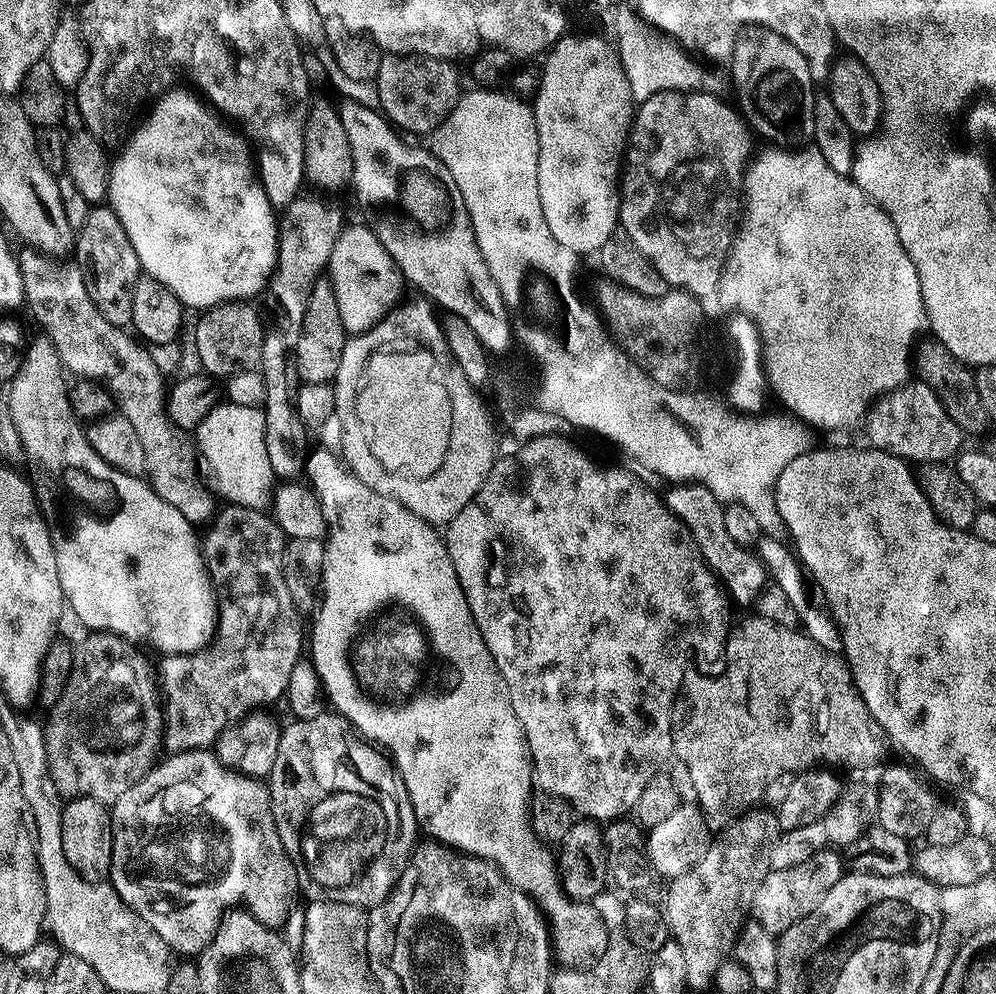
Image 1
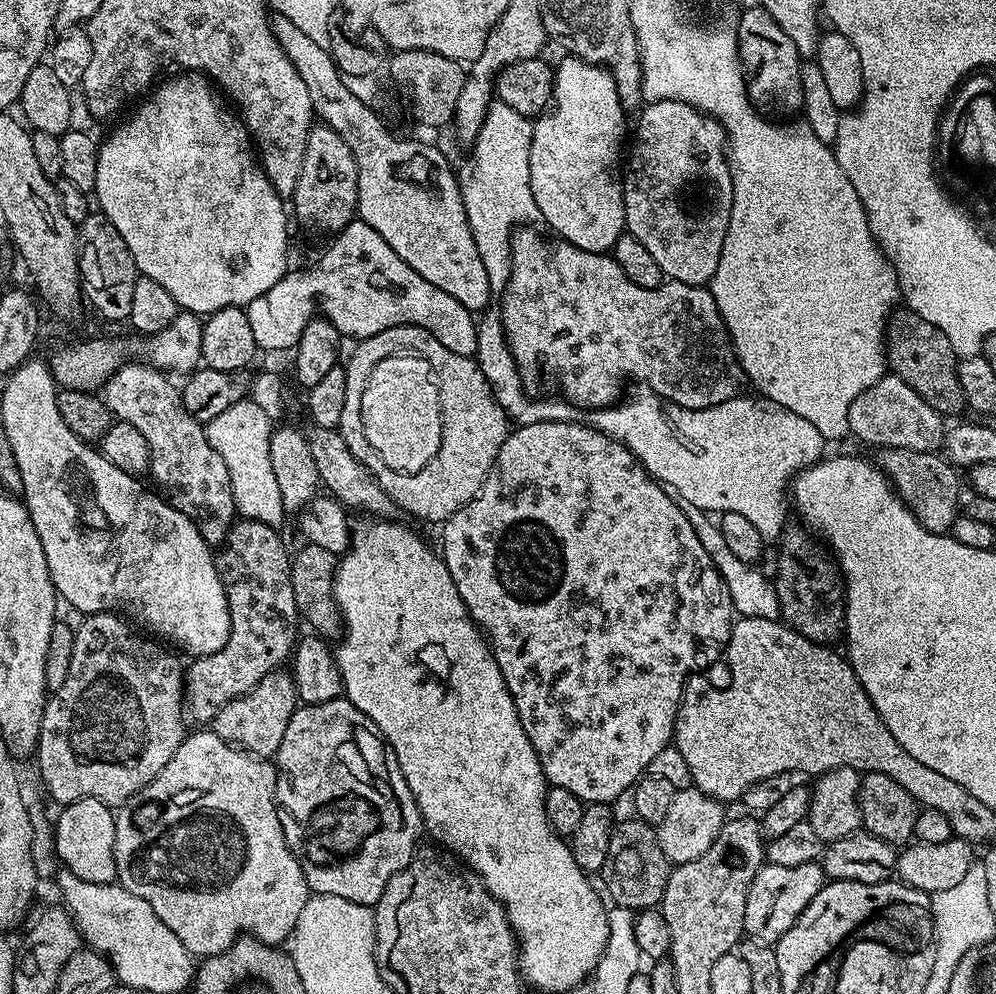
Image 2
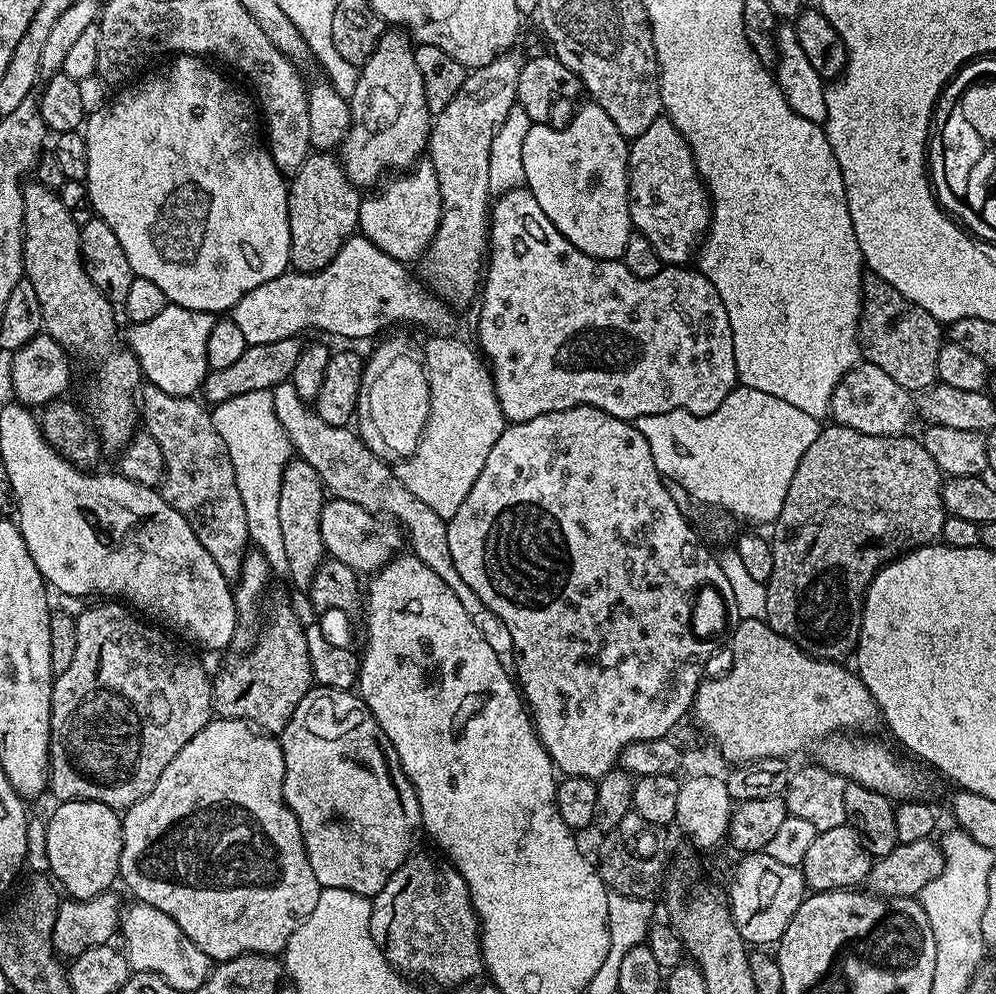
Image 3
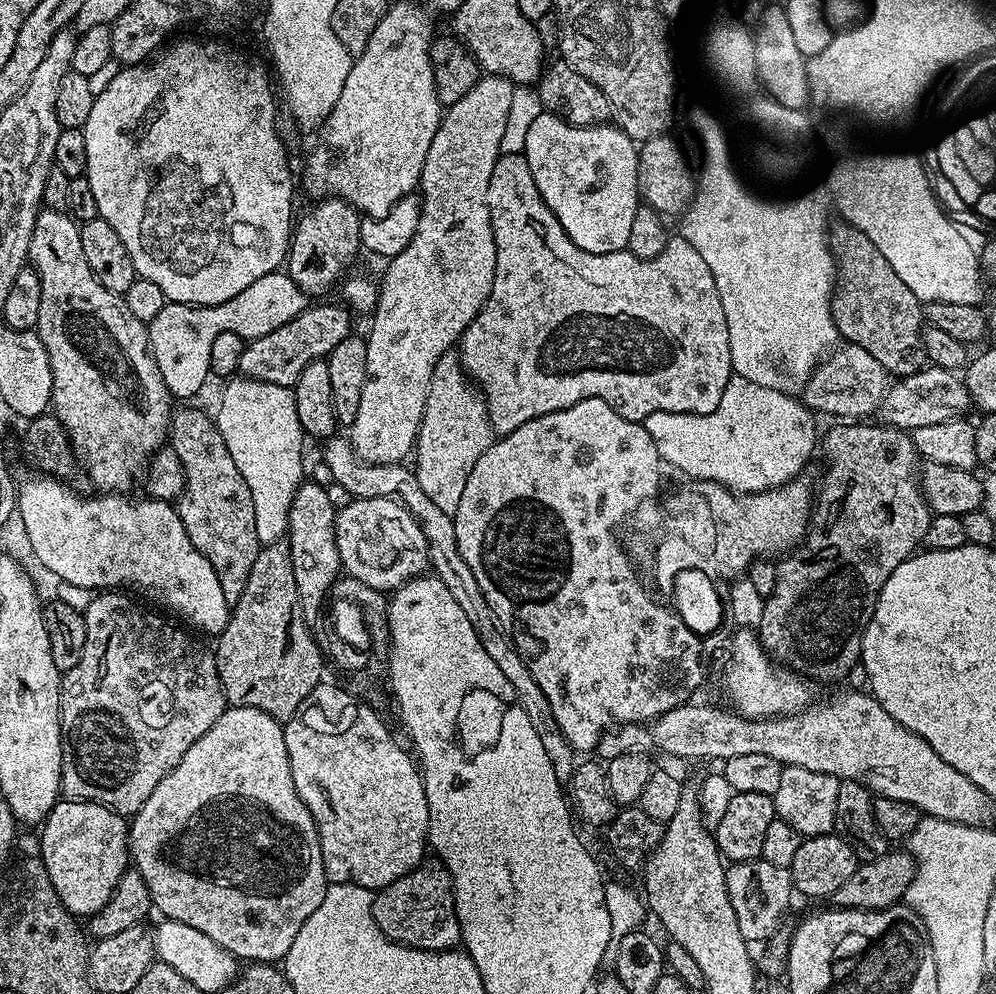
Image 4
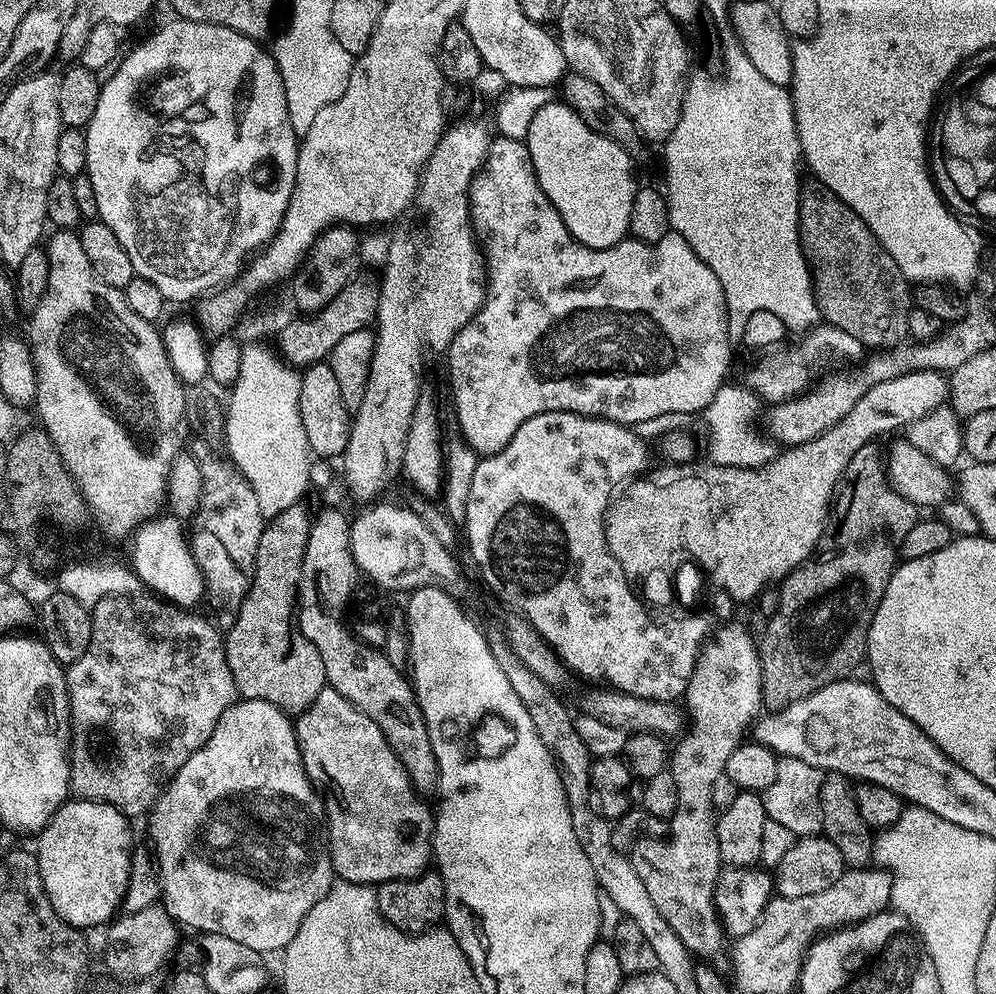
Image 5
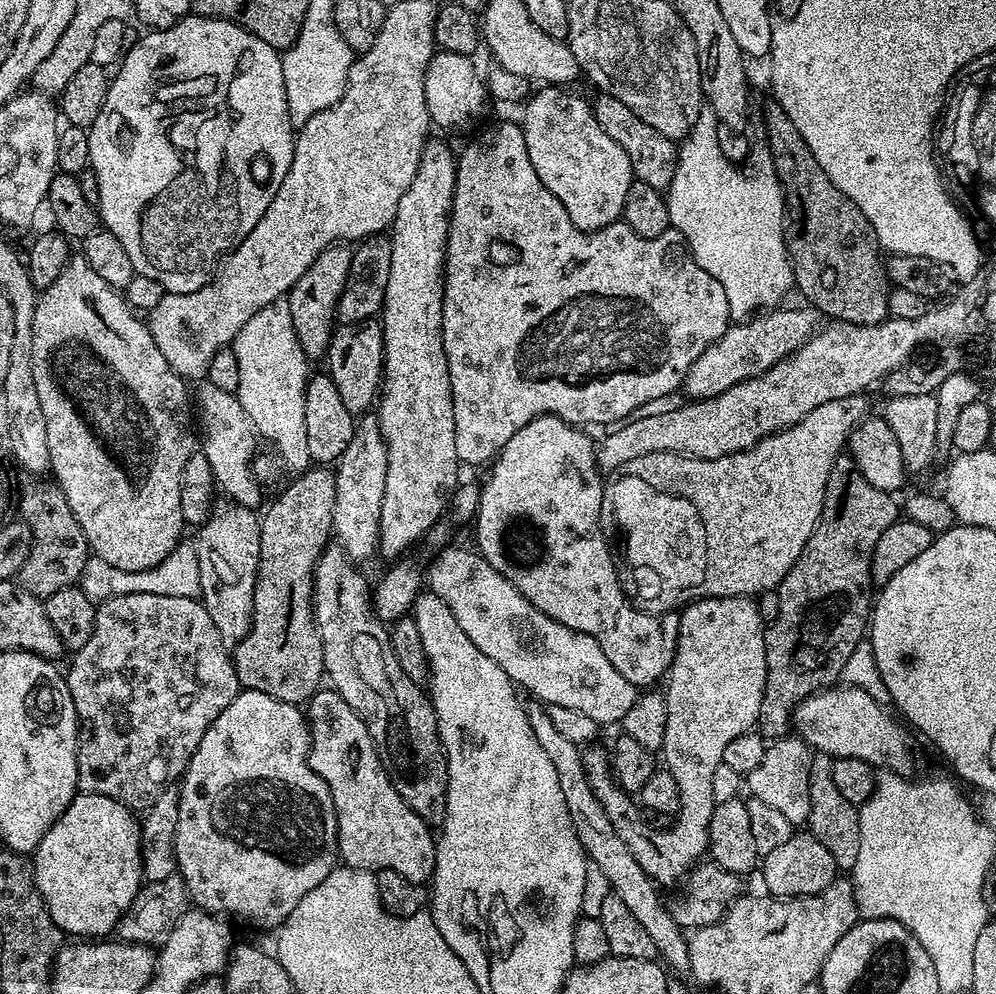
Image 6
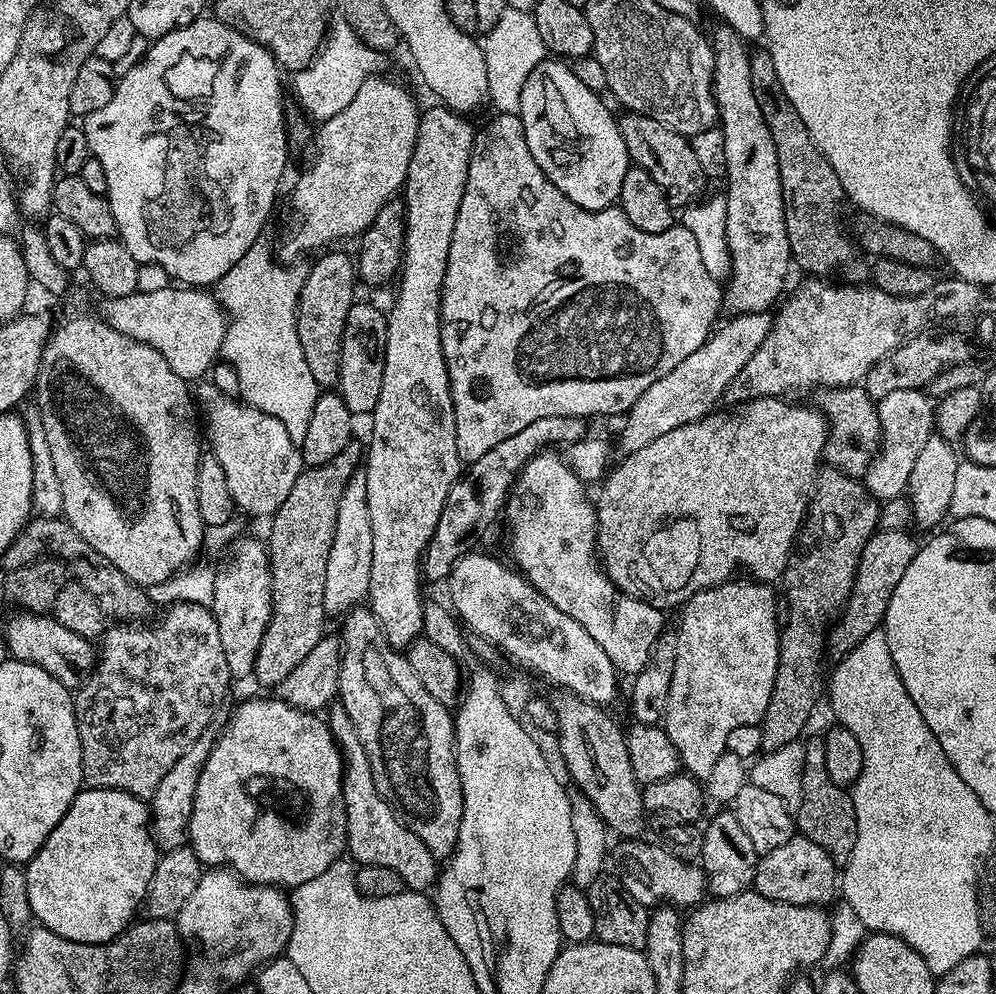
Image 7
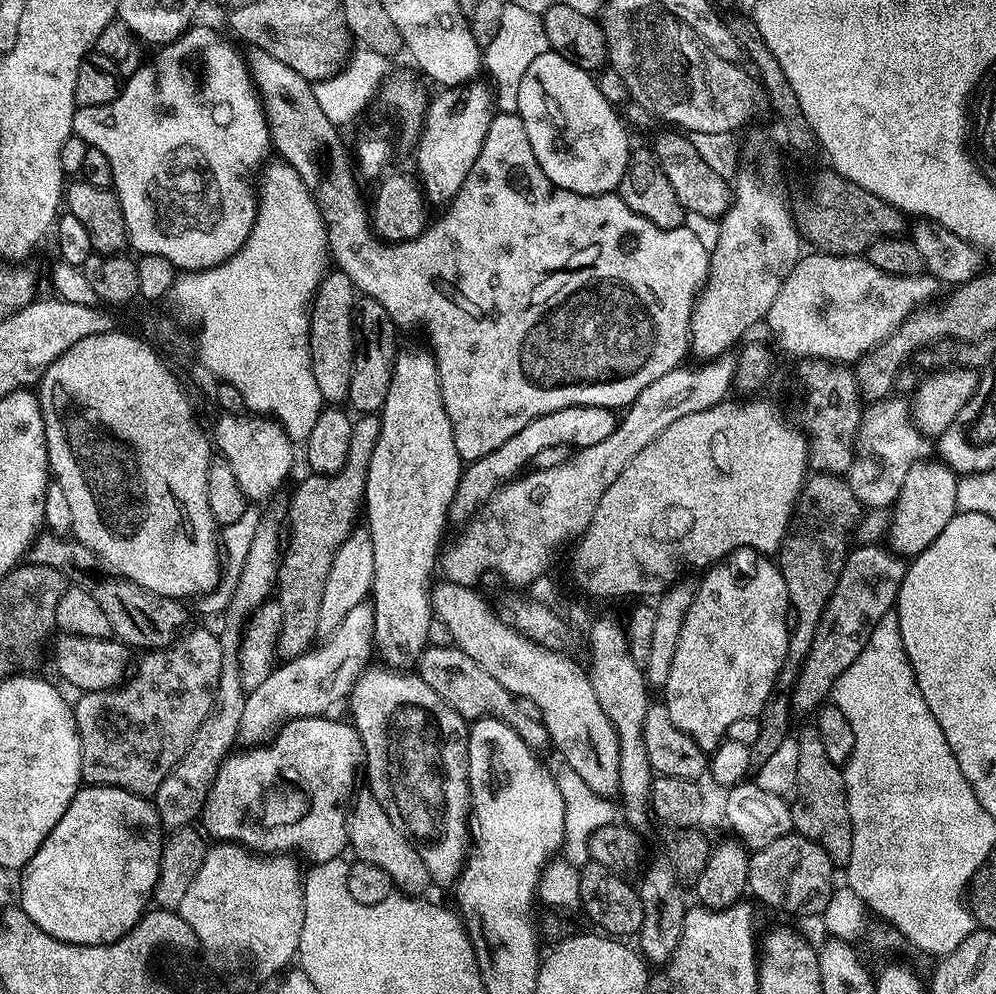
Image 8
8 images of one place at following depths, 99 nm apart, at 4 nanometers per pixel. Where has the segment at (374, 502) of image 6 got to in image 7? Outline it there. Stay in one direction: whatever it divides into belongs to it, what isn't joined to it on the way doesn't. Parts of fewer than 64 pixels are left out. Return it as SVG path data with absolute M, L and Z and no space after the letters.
M357 470L346 482L346 490L342 490L342 502L338 502L338 522L334 526L334 542L330 546L330 558L326 562L325 613L347 613L367 597L370 586L370 558L374 558L374 530L370 530L370 506L366 502L366 478L363 471Z

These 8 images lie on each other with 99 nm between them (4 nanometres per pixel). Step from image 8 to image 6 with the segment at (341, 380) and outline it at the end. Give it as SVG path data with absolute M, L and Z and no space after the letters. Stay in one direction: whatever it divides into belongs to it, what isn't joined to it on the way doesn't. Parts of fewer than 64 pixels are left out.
M347 243L332 244L298 278L291 292L286 297L288 313L294 326L294 334L301 346L308 346L311 340L321 340L321 345L328 345L332 341L332 333L338 324L336 307L342 298L342 290L346 286L346 278L350 274L350 262L353 249Z

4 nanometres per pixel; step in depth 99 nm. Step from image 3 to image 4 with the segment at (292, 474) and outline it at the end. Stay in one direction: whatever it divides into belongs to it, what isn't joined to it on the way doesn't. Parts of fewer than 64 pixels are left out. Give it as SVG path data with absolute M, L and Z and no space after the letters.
M301 483L294 494L294 502L290 502L286 539L294 566L294 582L300 610L305 621L312 622L320 612L324 595L327 597L332 585L340 579L342 569L336 541L337 505L332 505L332 496L322 485L308 483Z

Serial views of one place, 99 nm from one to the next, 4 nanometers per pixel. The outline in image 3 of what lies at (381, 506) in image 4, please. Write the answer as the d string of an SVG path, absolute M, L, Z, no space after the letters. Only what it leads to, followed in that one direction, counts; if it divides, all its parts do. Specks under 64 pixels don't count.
M329 499L320 515L320 525L325 553L333 560L346 562L357 574L379 572L406 544L405 533L395 520L345 500Z

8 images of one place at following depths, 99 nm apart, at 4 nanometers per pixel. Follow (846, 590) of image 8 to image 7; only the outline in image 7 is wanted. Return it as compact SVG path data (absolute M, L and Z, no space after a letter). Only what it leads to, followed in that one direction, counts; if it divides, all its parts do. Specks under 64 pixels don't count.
M879 529L866 542L862 558L856 567L854 586L850 590L848 601L826 636L826 652L829 657L839 658L850 654L850 650L854 650L854 646L858 646L858 642L862 642L866 634L877 631L883 625L890 598L894 598L894 590L898 590L898 582L902 582L906 566L914 562L918 540L910 533L908 530Z

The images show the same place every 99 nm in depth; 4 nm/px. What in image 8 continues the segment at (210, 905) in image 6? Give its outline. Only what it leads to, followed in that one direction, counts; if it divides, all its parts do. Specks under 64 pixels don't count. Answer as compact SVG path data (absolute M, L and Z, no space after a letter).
M307 716L306 718L298 718L297 720L289 720L287 724L283 724L282 727L280 727L280 731L275 733L269 739L267 742L259 745L259 746L252 746L249 747L247 750L242 750L244 752L240 753L238 756L237 754L232 754L229 755L228 759L224 761L223 764L221 764L220 769L218 770L218 774L214 778L214 782L212 783L212 789L210 790L210 794L208 795L208 802L204 806L204 811L202 813L202 828L205 833L213 841L216 842L237 842L238 844L248 847L249 849L252 850L257 850L260 851L261 853L264 854L280 854L280 853L289 853L292 849L290 848L300 848L302 851L305 852L306 855L309 856L309 861L315 862L317 864L321 864L322 862L326 862L327 860L335 860L337 857L341 855L340 852L343 850L343 848L347 849L349 847L348 843L348 814L350 811L350 805L354 799L354 793L357 791L358 785L356 785L356 775L359 774L361 775L362 769L365 767L366 761L364 758L364 743L362 742L362 738L358 734L358 730L356 729L355 724L351 722L345 722L343 724L342 721L340 720L328 720L332 718L325 718L324 716Z

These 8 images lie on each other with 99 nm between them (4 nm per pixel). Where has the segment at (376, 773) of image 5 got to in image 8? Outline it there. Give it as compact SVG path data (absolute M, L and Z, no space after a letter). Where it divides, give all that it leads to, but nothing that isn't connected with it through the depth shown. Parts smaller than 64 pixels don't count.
M370 790L357 791L350 805L348 843L351 851L356 851L354 854L356 860L365 860L374 866L382 866L382 870L390 874L393 885L405 897L406 895L412 896L411 898L423 897L427 893L424 891L430 888L426 862L418 858L418 850L413 846L411 839L405 836L398 826L394 826L394 822L390 822L390 814L382 810L378 798L374 798Z

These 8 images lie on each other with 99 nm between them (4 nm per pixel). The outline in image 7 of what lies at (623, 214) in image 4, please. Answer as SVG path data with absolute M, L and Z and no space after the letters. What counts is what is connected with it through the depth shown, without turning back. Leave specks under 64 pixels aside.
M545 58L540 64L534 66L526 78L525 85L522 86L521 106L518 113L526 134L526 146L530 146L530 154L534 154L534 162L538 162L542 174L546 174L546 178L550 182L554 182L554 186L558 186L558 190L562 190L562 194L566 194L566 198L570 198L570 202L582 206L582 210L590 210L591 212L613 207L619 201L620 191L622 190L622 178L626 178L626 170L630 167L626 142L620 133L617 117L615 115L612 117L611 110L600 100L603 99L598 93L590 90L590 86L586 86L586 82L582 82L582 78L578 78L575 71L567 63L561 62L556 58Z

